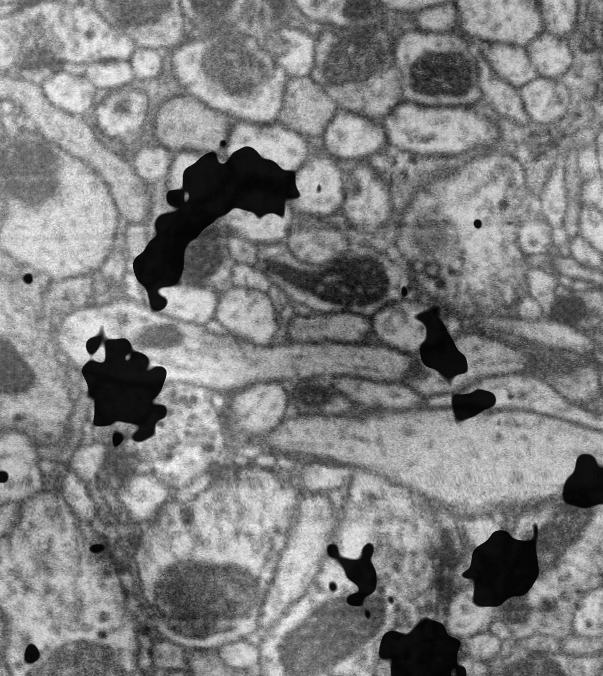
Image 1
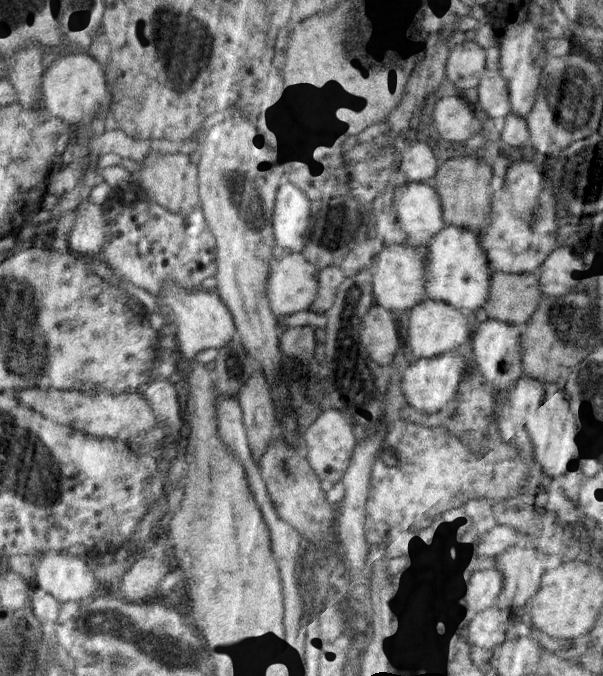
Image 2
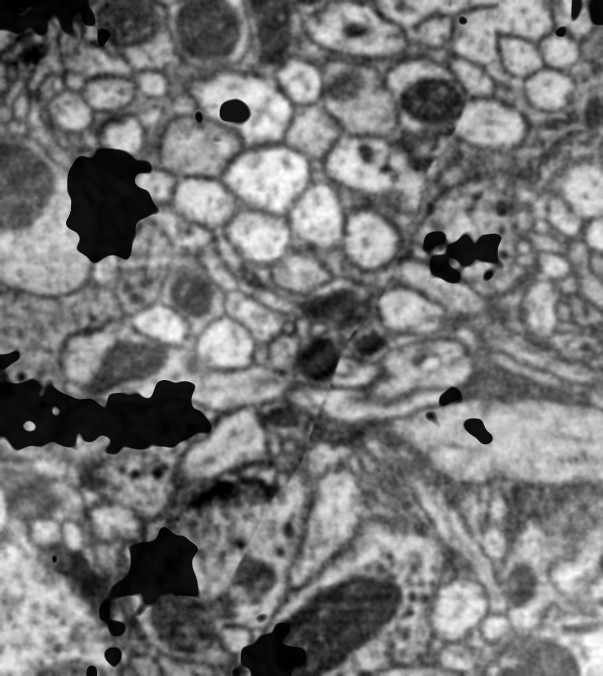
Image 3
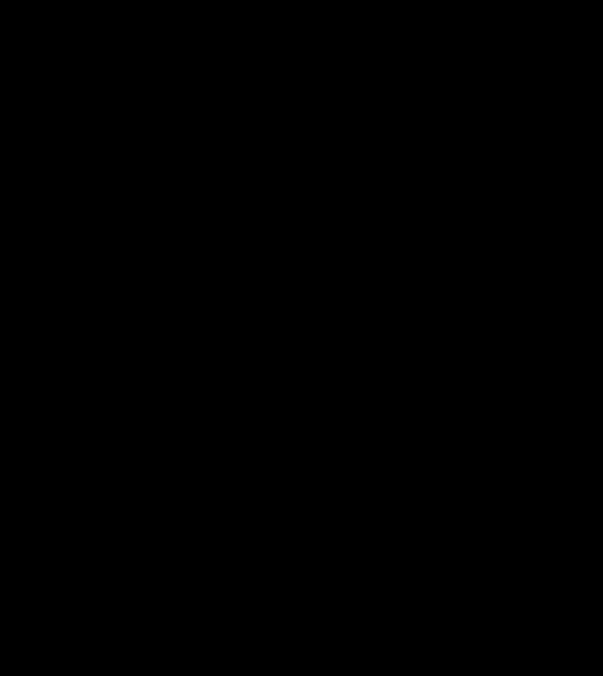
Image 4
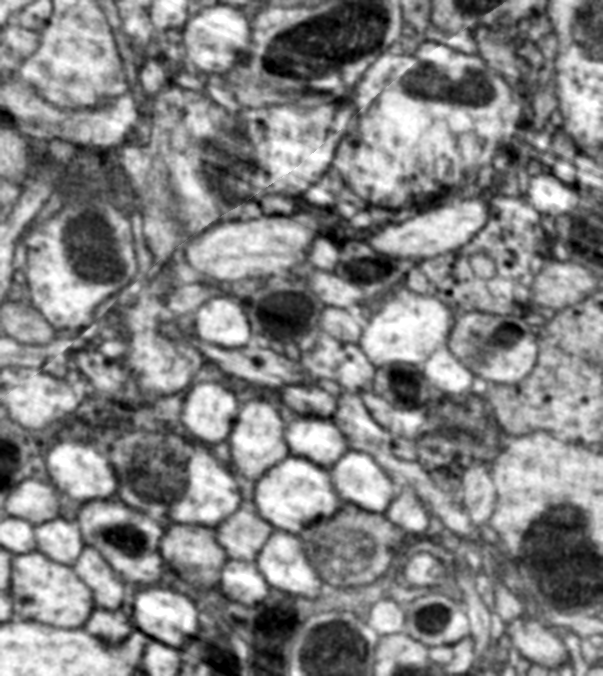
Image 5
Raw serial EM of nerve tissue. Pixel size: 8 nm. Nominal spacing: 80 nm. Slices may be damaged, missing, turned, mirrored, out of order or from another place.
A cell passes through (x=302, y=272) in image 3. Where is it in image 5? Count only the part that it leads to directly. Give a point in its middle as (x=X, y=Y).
(x=318, y=403)

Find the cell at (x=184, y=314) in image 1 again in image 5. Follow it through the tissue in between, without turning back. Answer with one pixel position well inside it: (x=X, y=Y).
(x=450, y=376)

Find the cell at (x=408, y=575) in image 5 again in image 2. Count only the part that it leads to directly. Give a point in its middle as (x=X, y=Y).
(x=455, y=120)

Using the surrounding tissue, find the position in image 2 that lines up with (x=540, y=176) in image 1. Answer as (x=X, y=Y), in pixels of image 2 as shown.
(x=532, y=515)

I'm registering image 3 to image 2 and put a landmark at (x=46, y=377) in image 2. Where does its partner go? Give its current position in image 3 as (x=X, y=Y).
(x=271, y=565)

